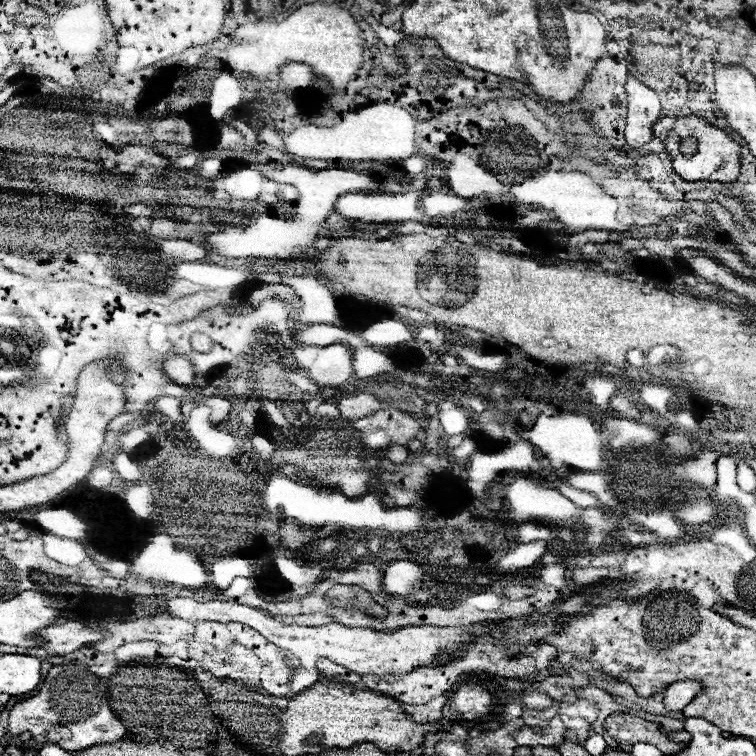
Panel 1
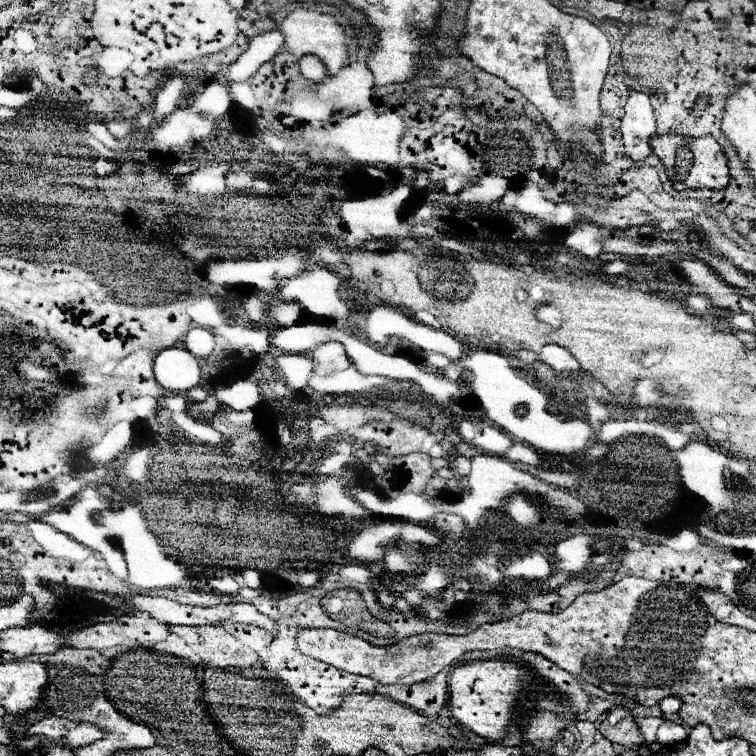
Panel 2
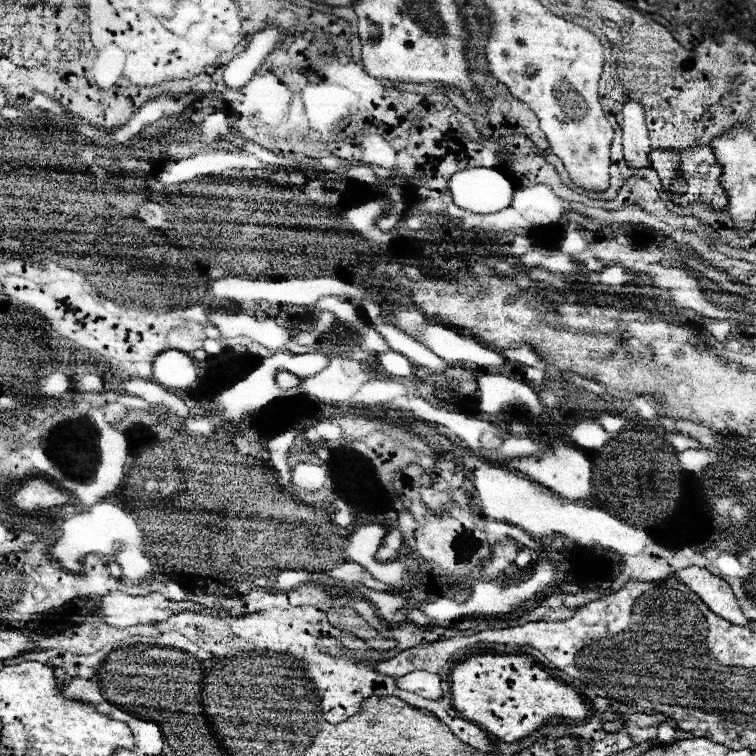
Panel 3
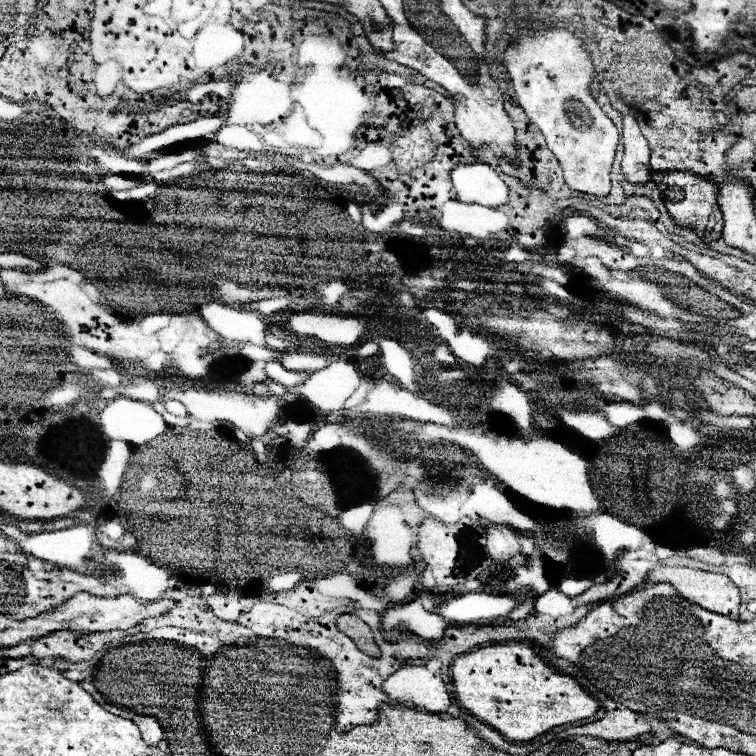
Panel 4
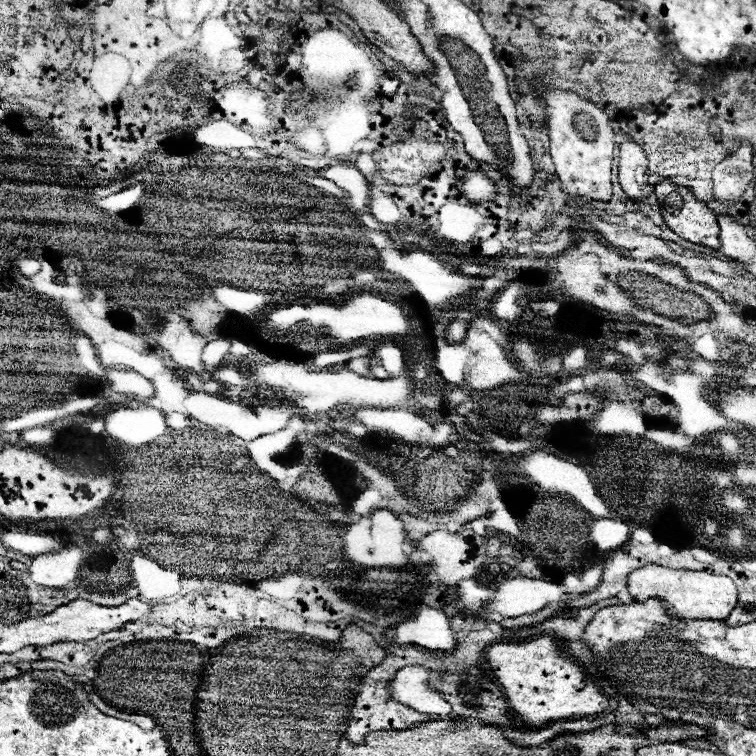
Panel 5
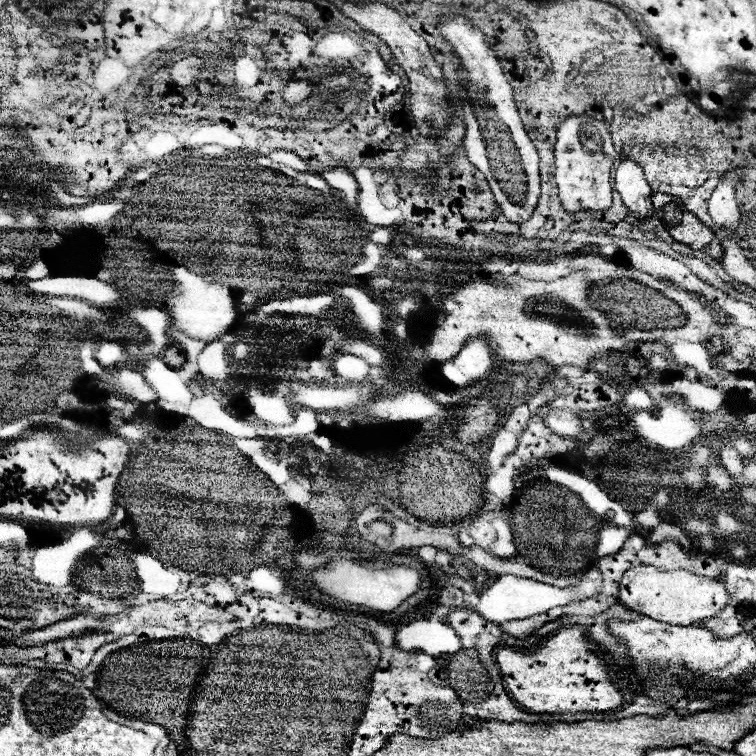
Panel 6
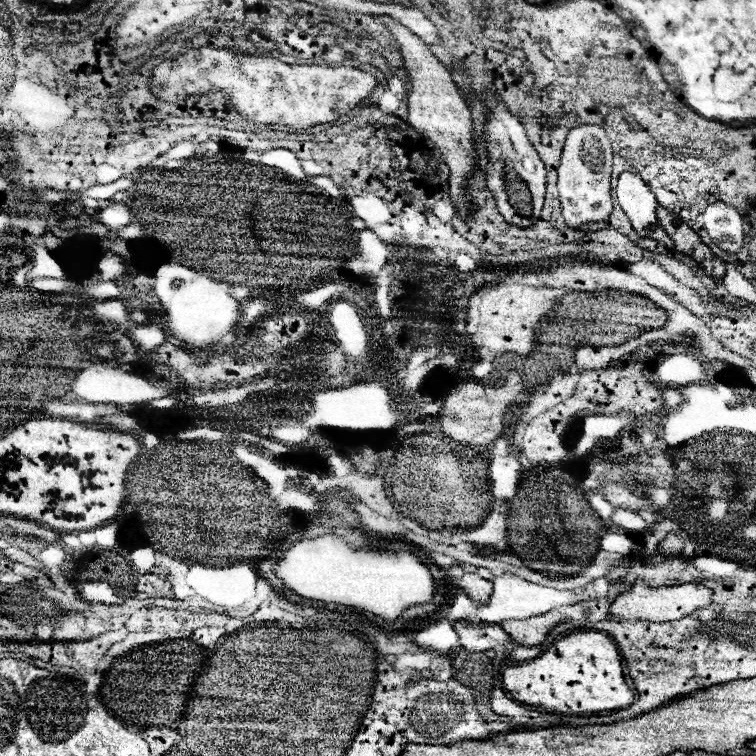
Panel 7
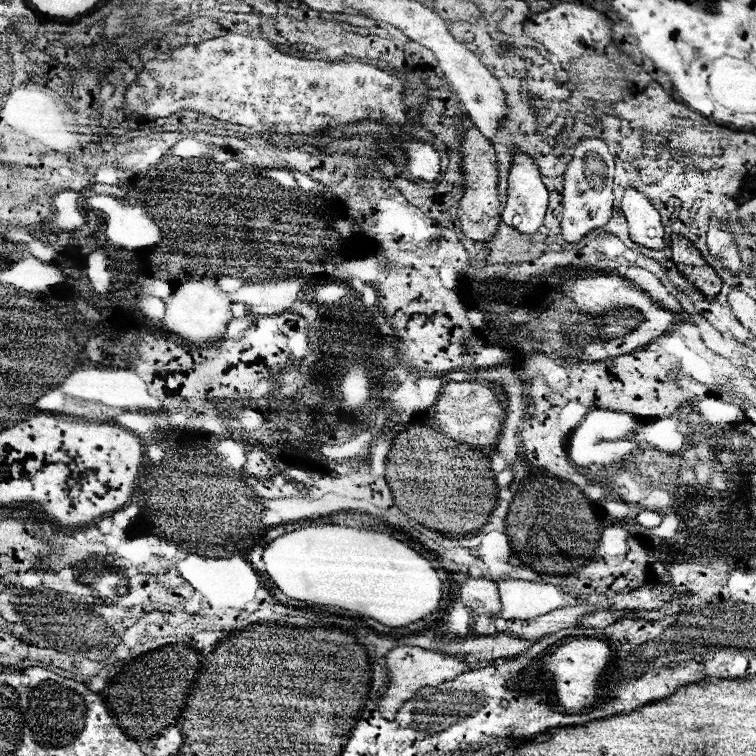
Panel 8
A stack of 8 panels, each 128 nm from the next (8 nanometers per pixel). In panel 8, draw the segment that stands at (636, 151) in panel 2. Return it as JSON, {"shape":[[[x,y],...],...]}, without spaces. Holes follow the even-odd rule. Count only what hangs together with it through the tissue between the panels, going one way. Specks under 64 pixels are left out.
{"shape":[[[626,188],[622,198],[622,214],[630,226],[630,238],[646,248],[660,250],[664,246],[664,230],[660,224],[658,210],[650,204],[648,196],[638,192],[636,188]]]}

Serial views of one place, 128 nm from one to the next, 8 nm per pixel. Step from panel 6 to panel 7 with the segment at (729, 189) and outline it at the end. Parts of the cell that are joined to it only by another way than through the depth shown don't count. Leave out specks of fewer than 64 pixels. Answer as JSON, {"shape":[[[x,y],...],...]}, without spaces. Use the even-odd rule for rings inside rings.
{"shape":[[[726,202],[710,204],[704,212],[704,228],[722,250],[738,252],[742,248],[742,216],[734,206]]]}

